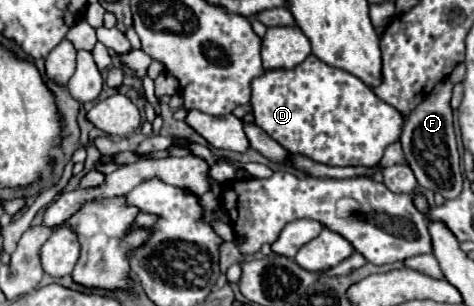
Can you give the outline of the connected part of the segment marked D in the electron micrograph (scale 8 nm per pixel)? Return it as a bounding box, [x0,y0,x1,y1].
[253,55,403,167]

